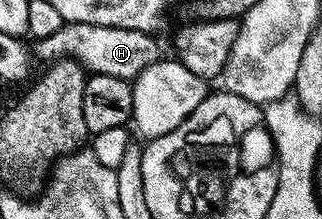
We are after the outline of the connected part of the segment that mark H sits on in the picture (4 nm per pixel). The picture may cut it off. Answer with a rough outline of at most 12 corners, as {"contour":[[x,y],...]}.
{"contour":[[67,22],[37,39],[45,62],[73,58],[130,82],[161,59],[152,34]]}

